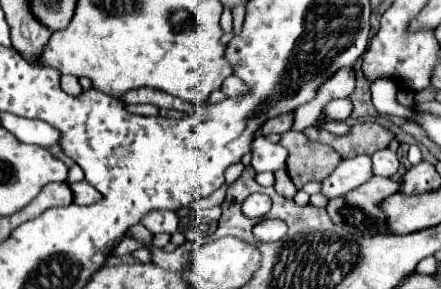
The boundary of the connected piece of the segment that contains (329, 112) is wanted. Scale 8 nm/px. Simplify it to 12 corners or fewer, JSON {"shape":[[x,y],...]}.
{"shape":[[334,99],[324,107],[324,115],[346,121],[352,113],[350,99]]}

